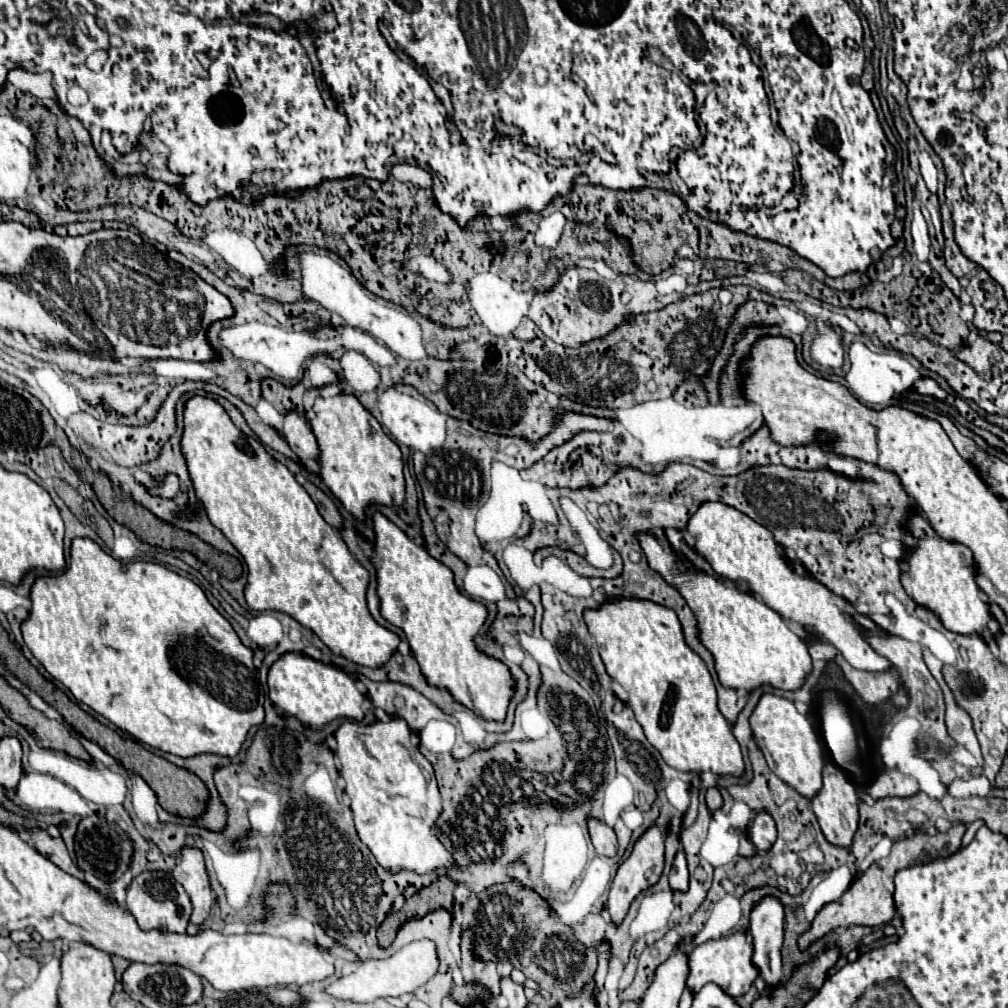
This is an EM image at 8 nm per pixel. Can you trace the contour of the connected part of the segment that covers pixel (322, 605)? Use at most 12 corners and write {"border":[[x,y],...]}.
{"border":[[211,396],[181,452],[251,610],[381,666],[399,636],[295,476]]}

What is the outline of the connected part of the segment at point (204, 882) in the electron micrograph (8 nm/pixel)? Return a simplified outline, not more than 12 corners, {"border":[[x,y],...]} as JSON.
{"border":[[183,846],[173,878],[193,902],[193,924],[203,924],[213,890],[203,852]]}

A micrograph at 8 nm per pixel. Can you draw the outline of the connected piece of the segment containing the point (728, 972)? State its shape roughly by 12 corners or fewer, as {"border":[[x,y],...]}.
{"border":[[735,932],[695,946],[687,988],[715,982],[737,998],[759,974],[753,942]]}

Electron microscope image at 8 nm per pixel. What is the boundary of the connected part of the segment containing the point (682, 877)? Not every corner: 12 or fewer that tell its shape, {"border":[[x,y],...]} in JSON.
{"border":[[685,852],[673,858],[669,884],[673,890],[687,890],[689,872]]}

